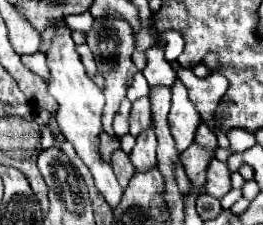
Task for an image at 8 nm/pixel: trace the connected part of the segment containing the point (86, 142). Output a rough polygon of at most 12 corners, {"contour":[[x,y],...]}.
{"contour":[[61,24],[47,52],[63,136],[111,208],[123,196],[99,154],[103,90]]}

